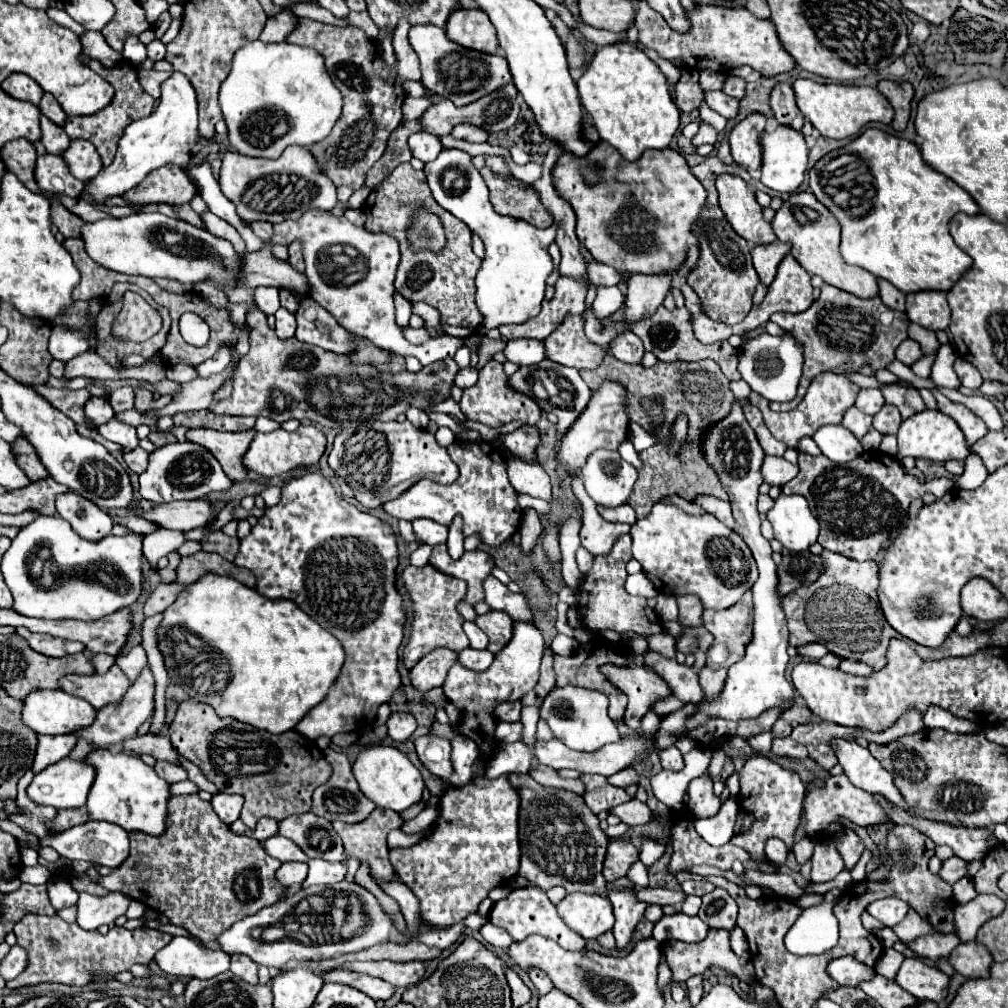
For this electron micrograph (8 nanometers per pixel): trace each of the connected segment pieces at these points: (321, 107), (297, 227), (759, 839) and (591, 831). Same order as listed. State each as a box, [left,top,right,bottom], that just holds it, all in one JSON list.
[[219,40,343,158],[271,210,463,366],[731,754,805,860],[509,774,607,896]]

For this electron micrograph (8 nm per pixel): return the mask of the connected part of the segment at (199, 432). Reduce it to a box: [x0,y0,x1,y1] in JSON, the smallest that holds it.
[185,428,255,482]

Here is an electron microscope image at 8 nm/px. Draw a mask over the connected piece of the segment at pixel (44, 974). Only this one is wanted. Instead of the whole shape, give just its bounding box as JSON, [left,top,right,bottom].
[9,914,173,990]

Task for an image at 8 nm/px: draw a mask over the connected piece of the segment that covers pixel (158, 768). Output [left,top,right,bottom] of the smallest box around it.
[155,762,187,784]

